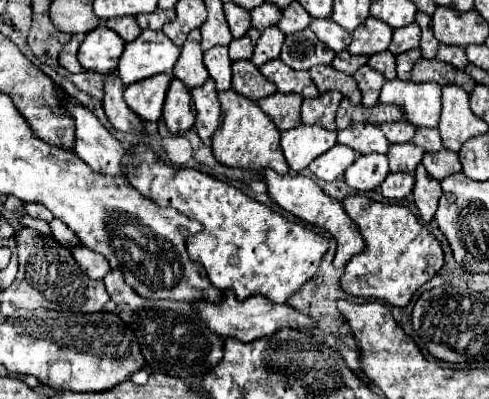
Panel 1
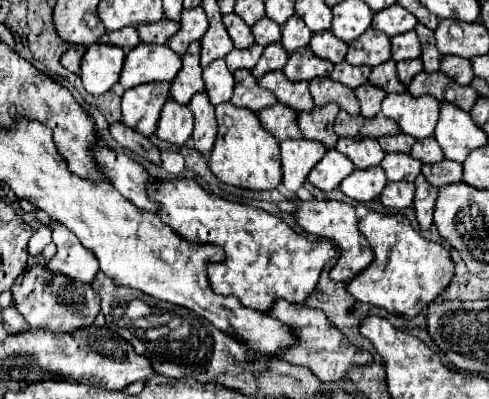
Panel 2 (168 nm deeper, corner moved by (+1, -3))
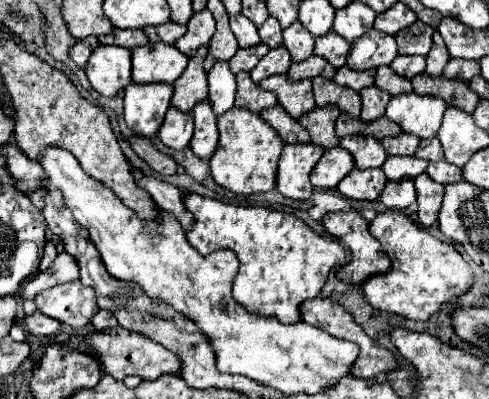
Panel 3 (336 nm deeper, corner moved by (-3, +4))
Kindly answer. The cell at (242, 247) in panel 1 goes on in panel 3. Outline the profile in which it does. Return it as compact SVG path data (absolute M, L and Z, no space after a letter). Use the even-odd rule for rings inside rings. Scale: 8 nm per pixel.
M198 194L186 196L186 208L196 220L194 230L186 236L200 254L216 250L236 252L240 270L234 278L234 300L252 312L276 316L284 324L296 324L302 320L300 304L316 298L326 284L330 270L346 260L346 252L338 242L322 238L300 218L280 210L230 206Z

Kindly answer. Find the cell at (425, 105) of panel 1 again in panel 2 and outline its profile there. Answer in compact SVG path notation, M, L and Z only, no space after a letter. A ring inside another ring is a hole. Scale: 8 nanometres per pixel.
M388 93L382 101L382 113L398 121L406 135L426 139L434 133L440 101L432 95L412 97L410 93Z

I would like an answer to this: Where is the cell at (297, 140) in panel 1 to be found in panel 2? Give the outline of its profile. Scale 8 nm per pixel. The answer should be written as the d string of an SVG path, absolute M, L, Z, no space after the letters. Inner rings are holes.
M286 139L280 143L280 161L282 161L282 183L296 195L296 191L306 181L310 169L324 157L326 147L310 139Z

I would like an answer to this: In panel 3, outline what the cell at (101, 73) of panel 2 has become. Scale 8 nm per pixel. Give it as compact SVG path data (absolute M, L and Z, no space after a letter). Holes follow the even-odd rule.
M98 46L86 64L86 76L98 94L116 96L132 82L130 68L130 50L122 46Z

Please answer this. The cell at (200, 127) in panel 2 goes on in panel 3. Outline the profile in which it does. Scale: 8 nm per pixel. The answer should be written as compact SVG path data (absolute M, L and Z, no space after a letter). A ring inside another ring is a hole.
M202 100L194 106L192 116L194 116L194 136L192 136L190 148L198 158L208 160L218 146L216 114L212 112L212 106L208 104L208 100Z

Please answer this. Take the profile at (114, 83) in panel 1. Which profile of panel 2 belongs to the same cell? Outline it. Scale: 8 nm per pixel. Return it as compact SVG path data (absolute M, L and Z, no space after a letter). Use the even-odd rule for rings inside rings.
M116 121L116 123L110 123L110 135L126 149L134 151L136 155L152 161L152 163L158 163L160 165L160 151L158 147L144 135L140 135L138 131L126 127L122 121Z

